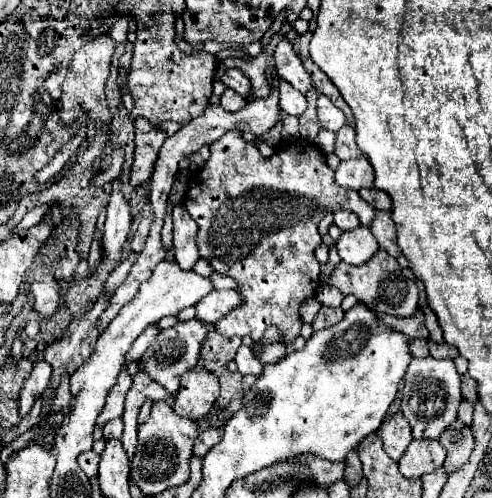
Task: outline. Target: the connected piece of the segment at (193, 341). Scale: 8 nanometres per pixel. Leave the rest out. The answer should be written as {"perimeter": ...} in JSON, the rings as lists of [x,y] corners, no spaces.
{"perimeter":[[[189,320],[189,322],[183,322],[183,324],[175,324],[173,328],[167,328],[167,330],[161,330],[155,338],[155,342],[147,348],[147,352],[139,358],[137,366],[139,370],[143,370],[153,382],[161,384],[171,396],[177,394],[179,390],[179,378],[183,372],[191,370],[197,360],[199,360],[199,354],[201,354],[201,346],[203,342],[207,340],[209,336],[209,330],[205,328],[205,322],[201,320]]]}

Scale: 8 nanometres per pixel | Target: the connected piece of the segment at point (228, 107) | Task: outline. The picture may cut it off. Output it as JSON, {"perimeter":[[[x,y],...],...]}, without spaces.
{"perimeter":[[[226,89],[220,96],[220,105],[227,112],[237,112],[244,108],[247,100],[241,94],[235,94],[232,89]]]}

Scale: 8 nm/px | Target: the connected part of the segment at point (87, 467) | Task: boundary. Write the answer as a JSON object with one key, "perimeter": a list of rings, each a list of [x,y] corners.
{"perimeter":[[[93,450],[85,452],[85,454],[79,454],[79,468],[89,476],[93,478],[97,474],[97,464],[99,464],[99,454],[95,454]]]}

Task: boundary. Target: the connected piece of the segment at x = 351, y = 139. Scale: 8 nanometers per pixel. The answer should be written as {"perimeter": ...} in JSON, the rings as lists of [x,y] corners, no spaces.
{"perimeter":[[[345,124],[339,132],[337,132],[337,140],[335,140],[335,154],[341,160],[349,160],[349,158],[359,158],[363,152],[359,150],[357,142],[355,142],[355,128],[351,124]]]}

